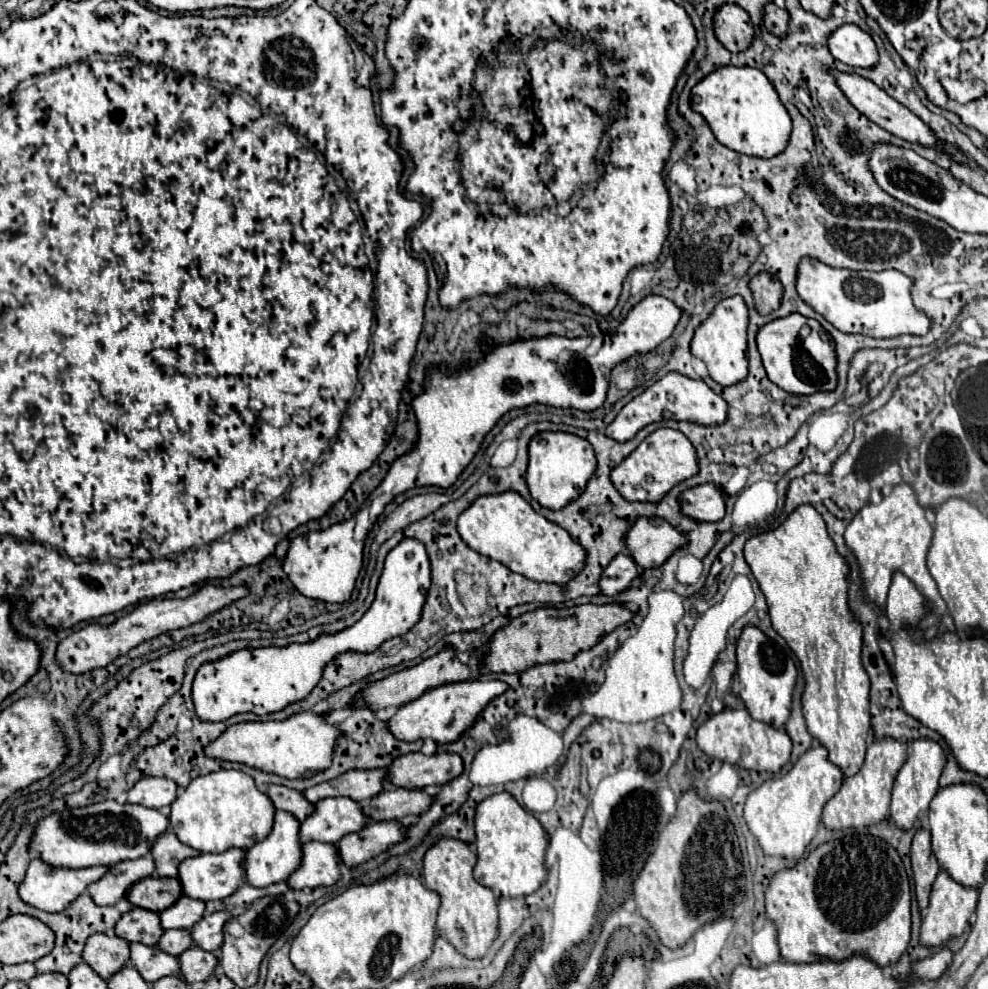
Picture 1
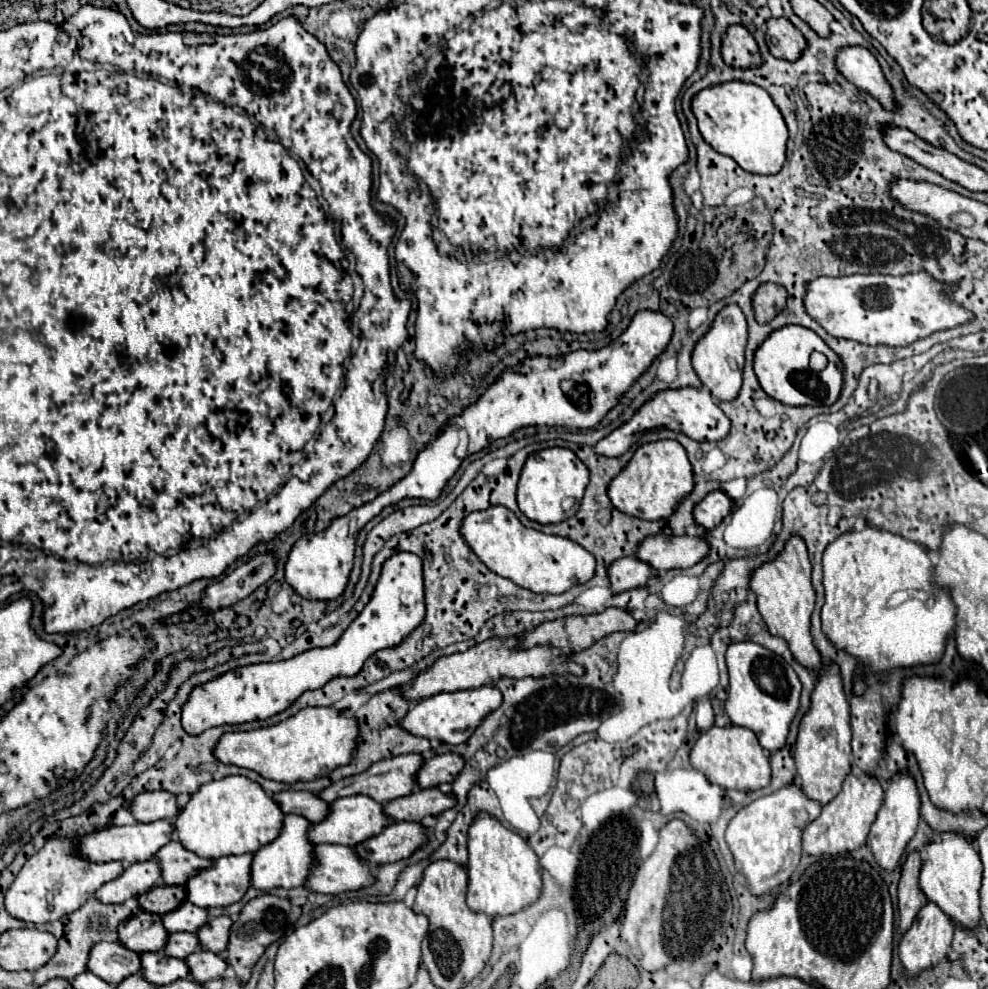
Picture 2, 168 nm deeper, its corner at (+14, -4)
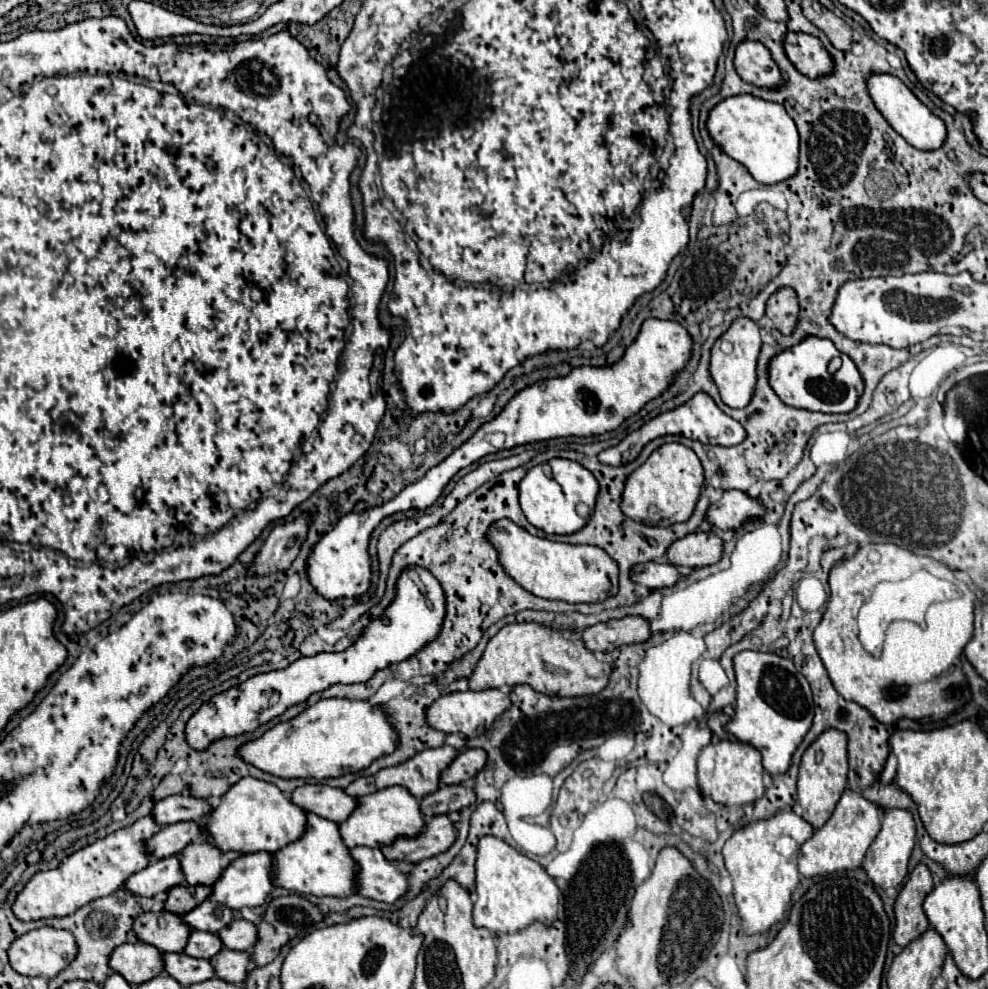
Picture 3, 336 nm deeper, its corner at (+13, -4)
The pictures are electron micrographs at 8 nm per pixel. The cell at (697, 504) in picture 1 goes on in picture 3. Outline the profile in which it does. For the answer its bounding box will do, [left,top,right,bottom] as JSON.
[708,490,766,530]

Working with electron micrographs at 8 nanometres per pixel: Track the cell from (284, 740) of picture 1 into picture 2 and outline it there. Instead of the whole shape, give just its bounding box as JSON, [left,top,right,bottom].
[213,708,357,784]

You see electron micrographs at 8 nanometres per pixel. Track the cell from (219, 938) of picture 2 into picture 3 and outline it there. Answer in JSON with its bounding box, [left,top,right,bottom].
[218,920,258,950]

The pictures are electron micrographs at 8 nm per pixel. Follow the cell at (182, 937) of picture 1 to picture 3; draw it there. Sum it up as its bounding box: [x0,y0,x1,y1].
[184,930,224,958]

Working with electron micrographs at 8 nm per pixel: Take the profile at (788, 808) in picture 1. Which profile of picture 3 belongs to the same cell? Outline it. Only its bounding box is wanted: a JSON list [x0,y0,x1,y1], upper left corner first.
[722,810,814,934]

